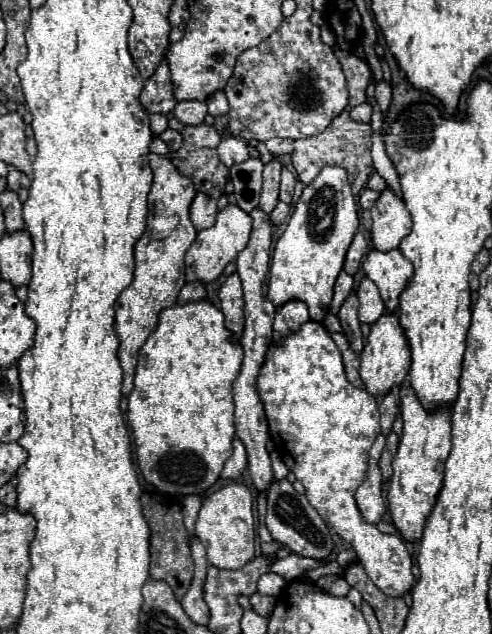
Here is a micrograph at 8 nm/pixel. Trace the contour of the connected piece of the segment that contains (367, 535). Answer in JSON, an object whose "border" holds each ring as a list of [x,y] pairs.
{"border":[[[305,321],[299,331],[281,337],[279,341],[271,341],[269,351],[265,355],[265,363],[259,369],[257,377],[257,393],[263,403],[263,411],[269,423],[269,435],[275,443],[275,449],[287,469],[303,483],[305,497],[315,507],[325,523],[329,523],[339,537],[349,541],[363,563],[369,579],[389,597],[399,597],[413,587],[413,573],[411,573],[411,555],[397,535],[387,535],[363,521],[357,503],[355,503],[355,489],[367,477],[367,459],[369,449],[377,435],[381,433],[379,427],[379,409],[373,395],[365,389],[353,387],[343,369],[341,351],[331,339],[331,333],[319,321]]]}

